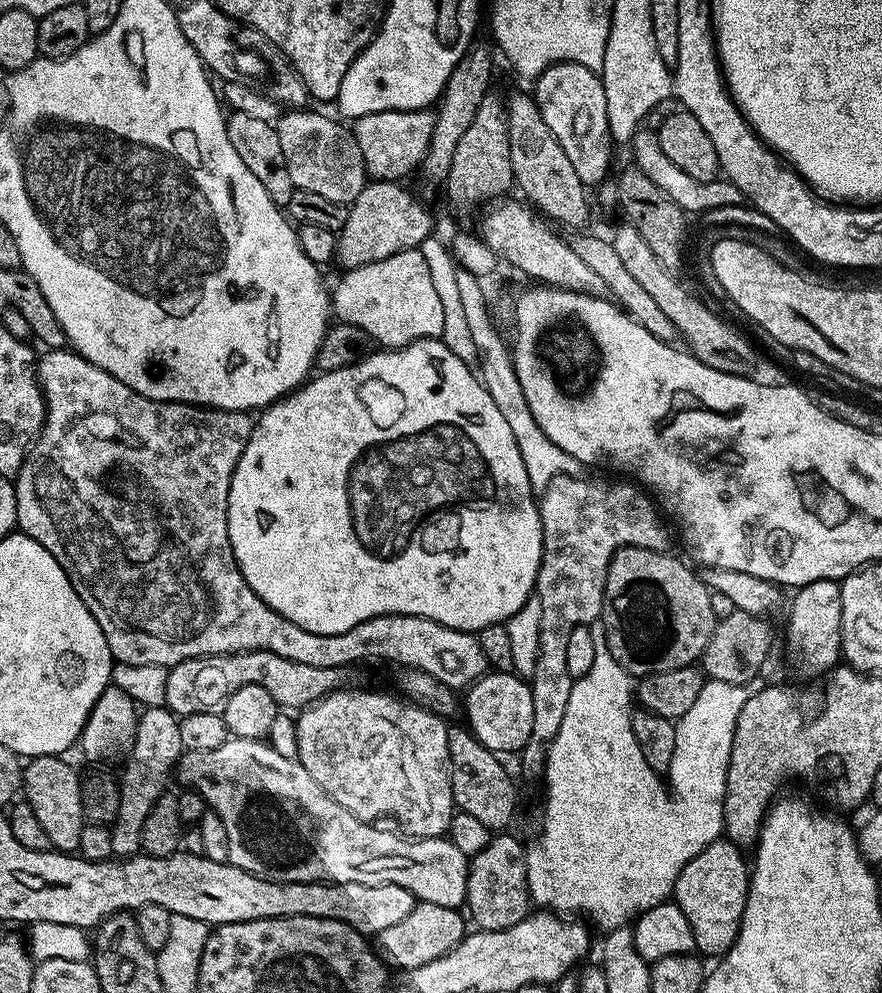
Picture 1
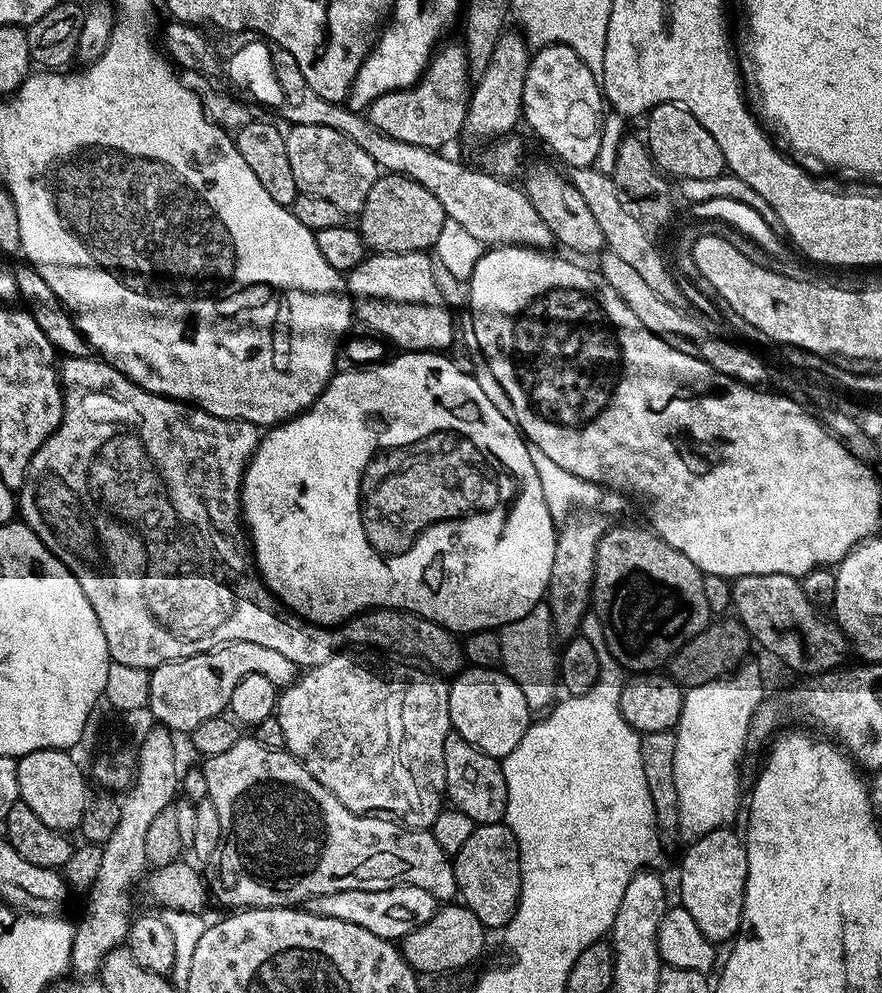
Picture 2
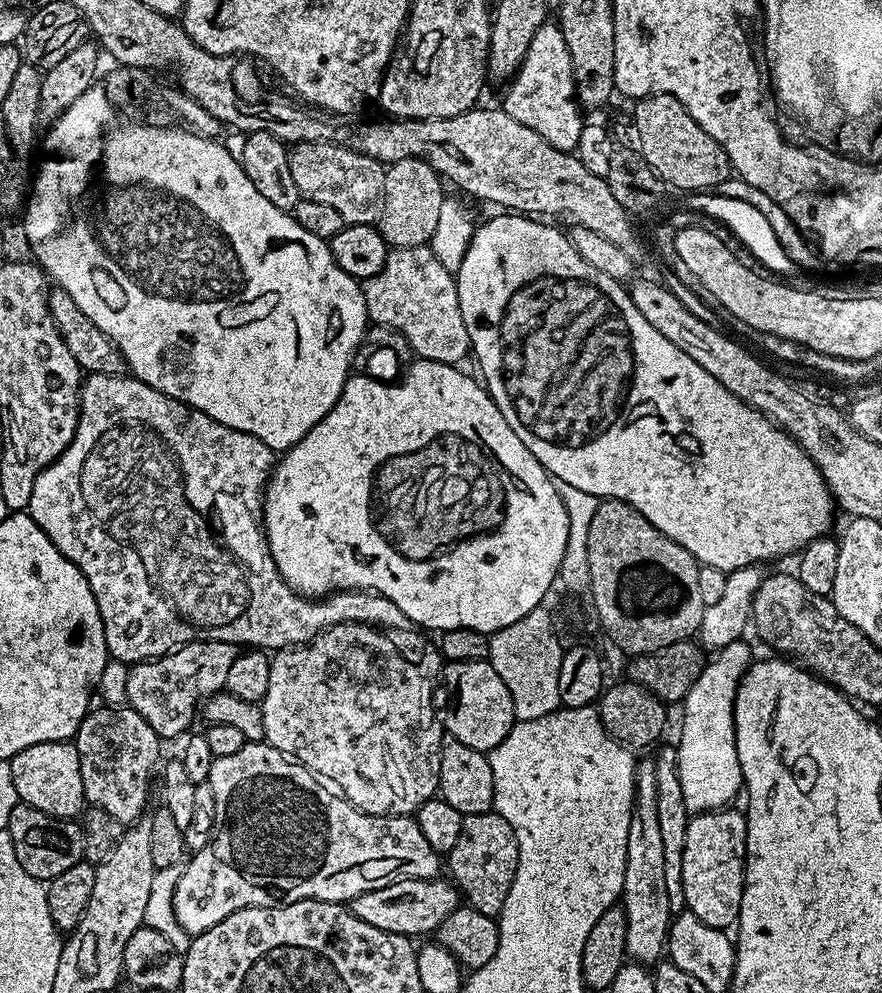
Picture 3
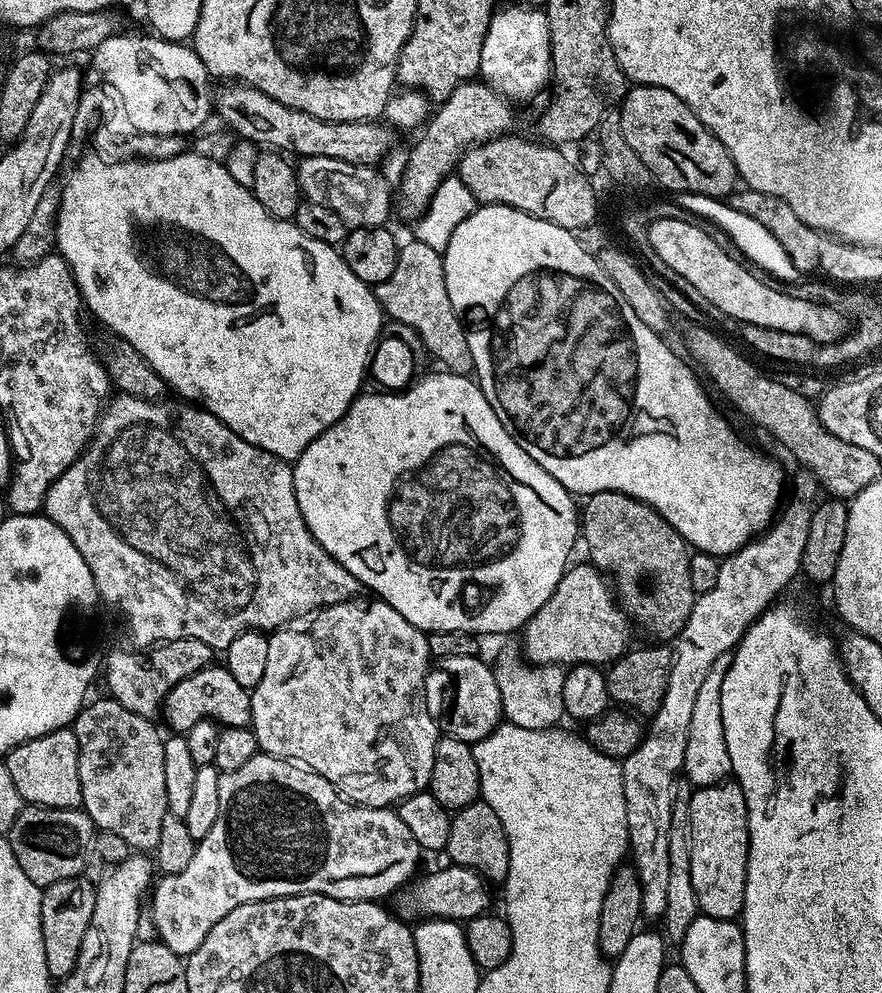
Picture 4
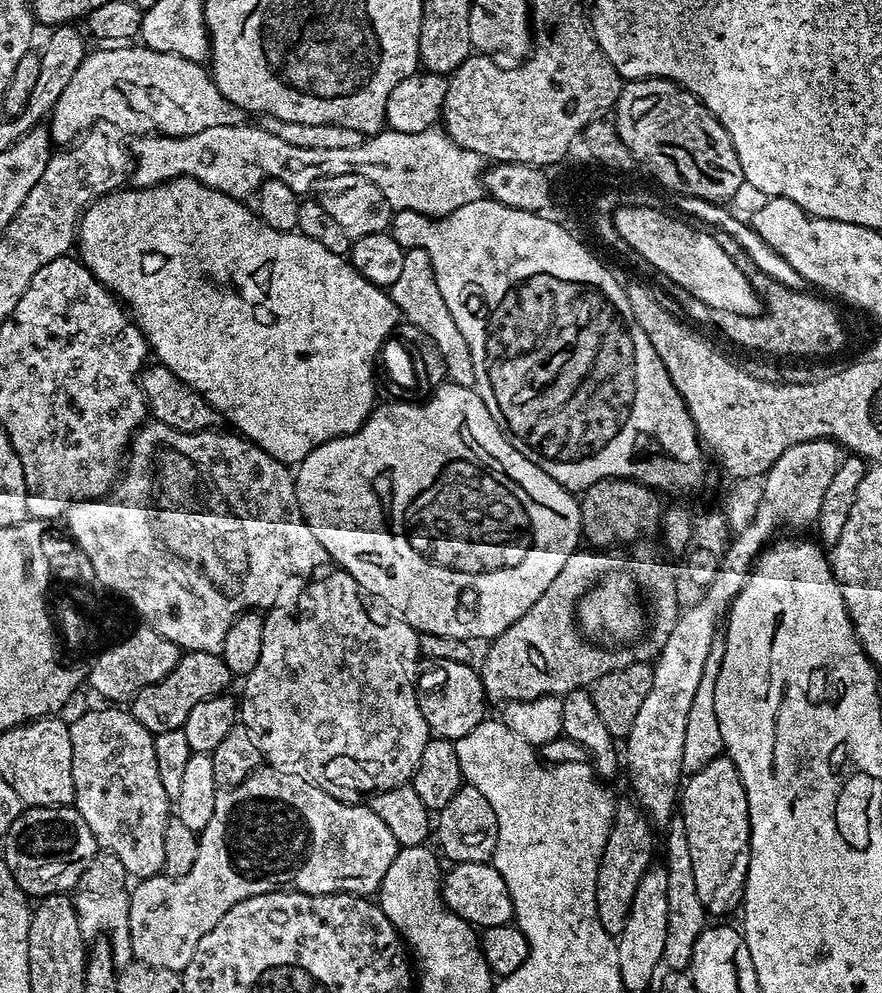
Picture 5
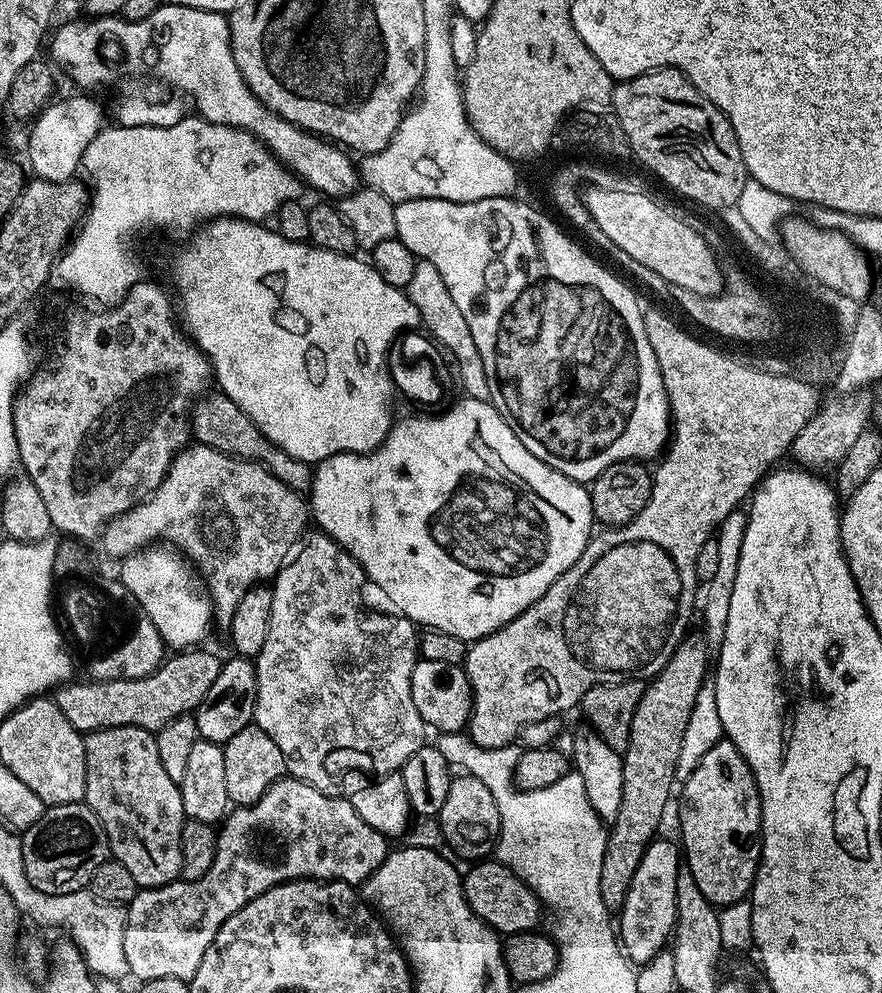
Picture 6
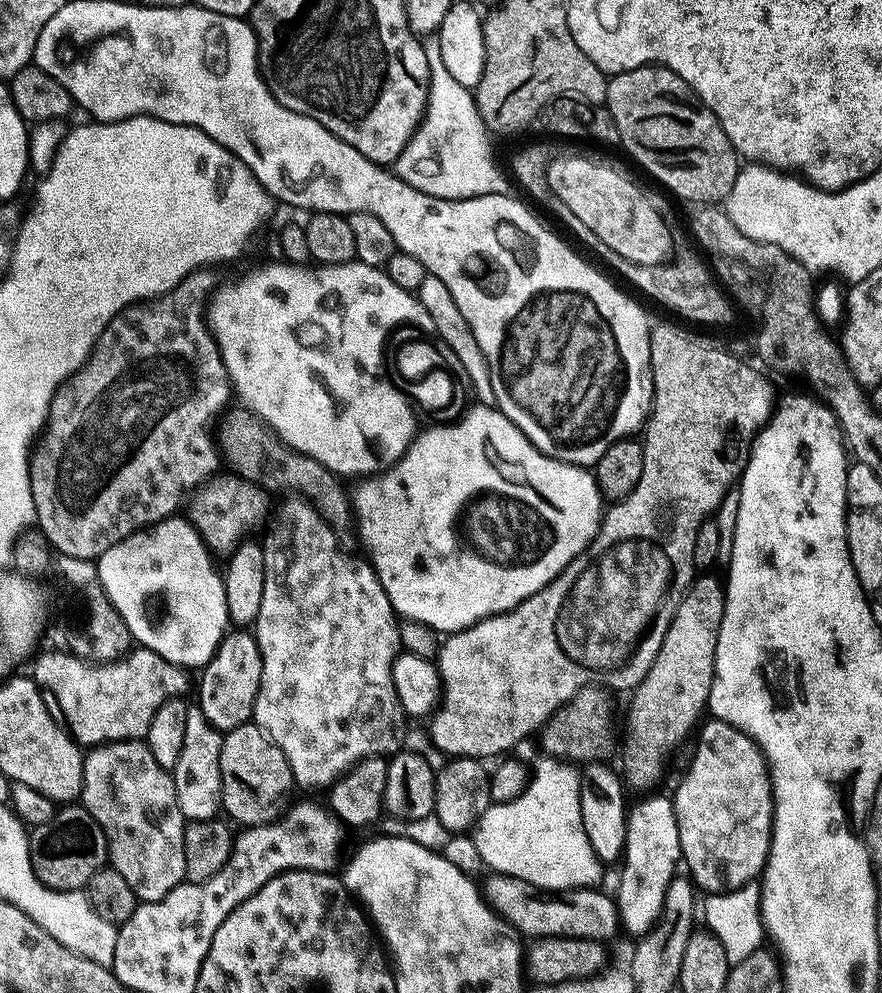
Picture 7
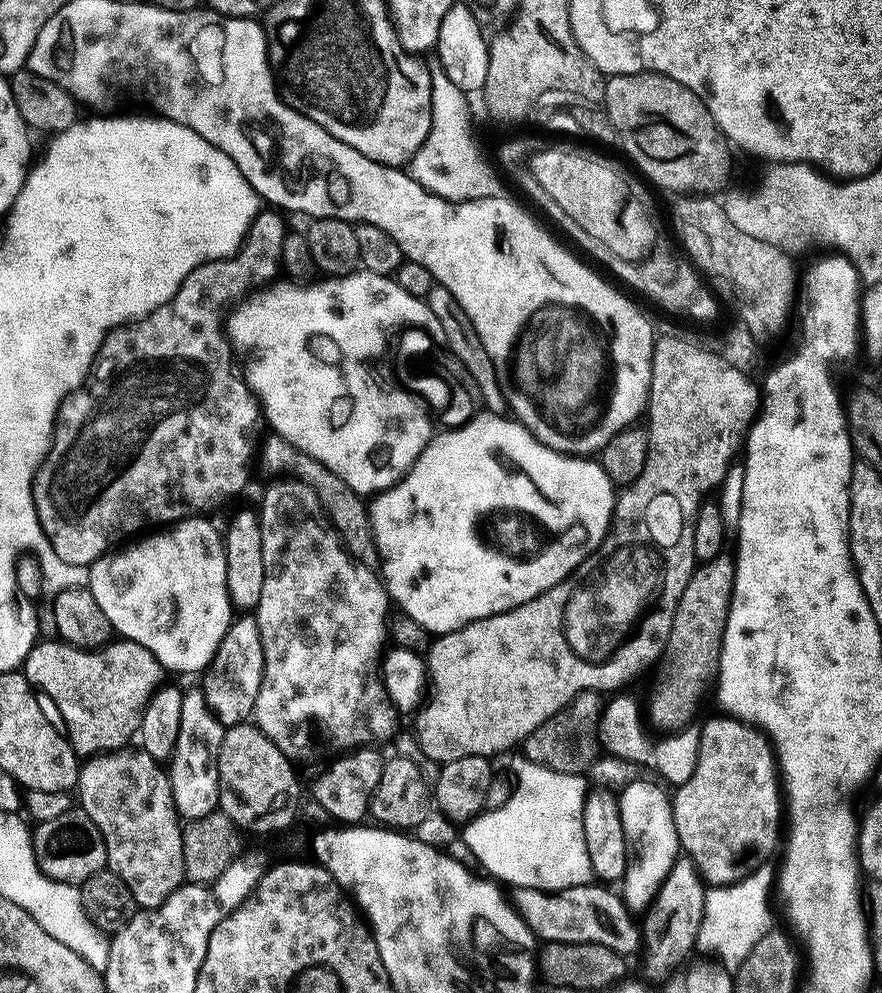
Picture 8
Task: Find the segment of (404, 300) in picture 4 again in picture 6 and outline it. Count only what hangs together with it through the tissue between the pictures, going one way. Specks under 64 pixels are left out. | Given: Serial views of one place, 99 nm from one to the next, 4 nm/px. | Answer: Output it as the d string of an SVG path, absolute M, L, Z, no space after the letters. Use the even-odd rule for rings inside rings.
M417 259L414 278L410 278L406 294L410 302L414 302L420 323L430 333L431 339L444 344L454 354L459 387L465 388L468 391L465 393L471 399L488 400L490 382L486 382L486 366L482 366L482 354L478 354L478 346L474 346L474 334L470 334L470 326L466 326L466 318L462 318L462 310L458 310L454 298L450 298L450 290L446 290L446 282L442 282L438 266L429 260Z

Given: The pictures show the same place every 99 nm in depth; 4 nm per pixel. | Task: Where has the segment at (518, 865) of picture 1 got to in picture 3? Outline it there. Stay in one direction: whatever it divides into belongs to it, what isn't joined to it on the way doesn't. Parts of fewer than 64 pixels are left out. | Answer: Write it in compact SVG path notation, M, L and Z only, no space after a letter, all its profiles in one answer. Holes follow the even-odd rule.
M495 810L465 816L458 843L446 854L446 868L452 871L451 879L474 910L493 918L499 917L518 870L518 842L510 822Z

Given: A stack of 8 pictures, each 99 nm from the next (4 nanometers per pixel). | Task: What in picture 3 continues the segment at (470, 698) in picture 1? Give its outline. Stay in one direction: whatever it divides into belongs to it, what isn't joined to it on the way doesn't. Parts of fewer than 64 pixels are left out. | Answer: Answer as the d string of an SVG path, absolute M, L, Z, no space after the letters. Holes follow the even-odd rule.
M488 660L454 662L450 665L450 671L452 671L452 678L448 686L448 713L443 713L443 727L446 729L447 735L458 738L458 742L487 754L494 746L498 746L498 742L502 742L502 738L506 738L506 734L510 734L512 725L517 723L511 692Z

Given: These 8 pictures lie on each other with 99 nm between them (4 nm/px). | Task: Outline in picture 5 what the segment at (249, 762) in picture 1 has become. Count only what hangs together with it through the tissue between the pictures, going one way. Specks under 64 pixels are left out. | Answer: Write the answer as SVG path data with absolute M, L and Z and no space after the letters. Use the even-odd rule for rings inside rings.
M261 766L240 784L231 785L227 790L221 791L216 797L214 818L210 818L210 822L204 828L204 831L199 833L199 837L198 862L194 862L194 866L186 876L170 876L167 874L149 876L141 879L137 883L140 885L133 892L130 892L128 929L132 939L132 954L137 961L155 968L168 968L171 972L183 973L184 968L190 962L190 958L194 958L194 954L198 950L198 942L202 942L202 938L206 934L210 934L210 930L214 930L214 926L218 926L222 914L226 914L226 910L230 910L238 902L258 894L285 890L305 892L306 894L351 892L353 896L368 896L369 894L379 893L380 883L386 878L386 872L390 870L398 851L398 843L394 834L390 832L390 826L386 826L386 822L382 822L382 818L378 818L378 814L374 814L371 806L365 806L363 803L349 804L347 800L334 798L327 790L312 783L307 776L295 770L285 770L279 766Z

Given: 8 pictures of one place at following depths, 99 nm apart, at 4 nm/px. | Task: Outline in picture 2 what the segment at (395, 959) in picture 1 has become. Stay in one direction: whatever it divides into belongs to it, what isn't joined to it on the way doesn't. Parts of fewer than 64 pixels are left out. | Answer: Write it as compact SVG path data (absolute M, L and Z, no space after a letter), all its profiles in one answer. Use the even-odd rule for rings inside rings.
M448 902L437 907L436 913L418 930L406 934L399 941L398 947L406 962L417 972L452 972L455 968L464 968L472 964L484 952L484 935L486 929L478 922L474 914L463 902Z

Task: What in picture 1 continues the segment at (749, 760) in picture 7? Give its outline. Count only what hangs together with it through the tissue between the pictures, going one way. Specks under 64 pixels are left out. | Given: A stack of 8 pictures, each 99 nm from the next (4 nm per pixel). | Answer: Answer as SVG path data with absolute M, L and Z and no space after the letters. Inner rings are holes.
M727 838L715 840L685 866L682 874L678 874L674 902L682 914L686 914L690 930L694 930L696 952L705 957L723 957L740 933L750 879L749 861L744 861L740 852L743 851Z

